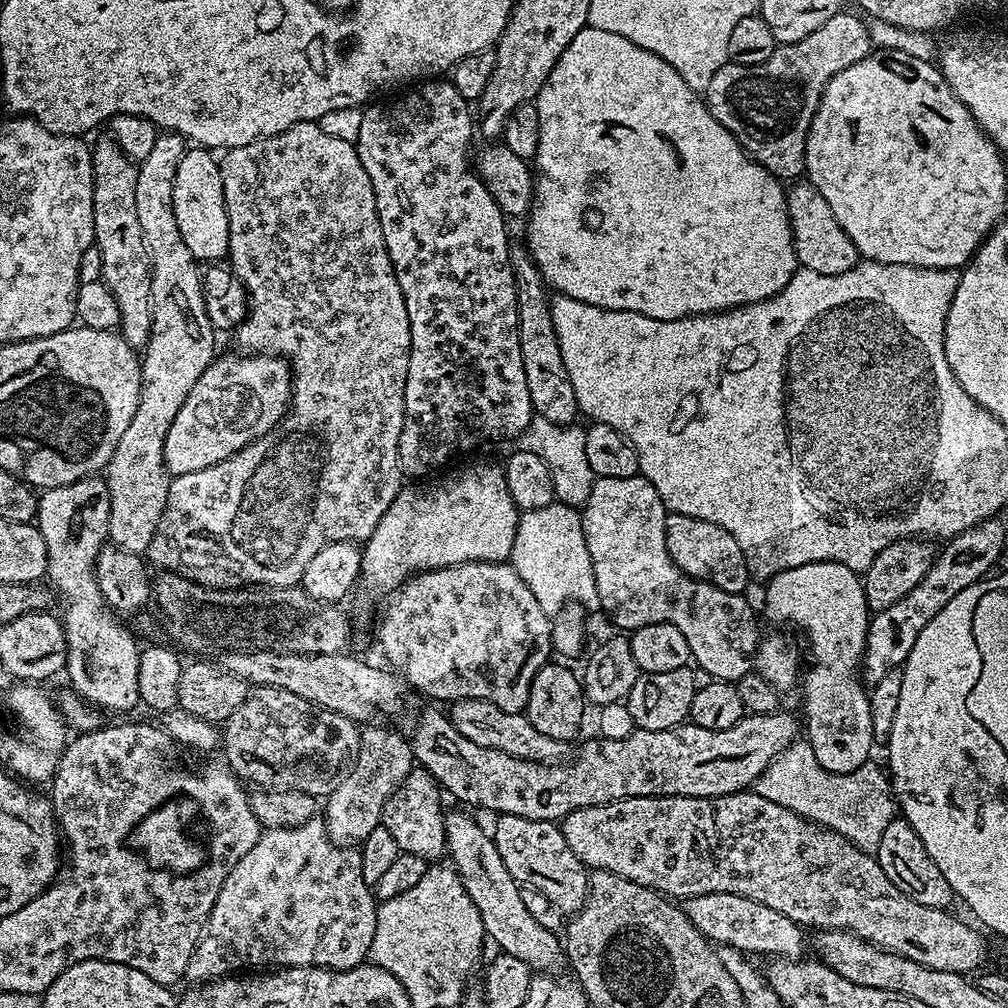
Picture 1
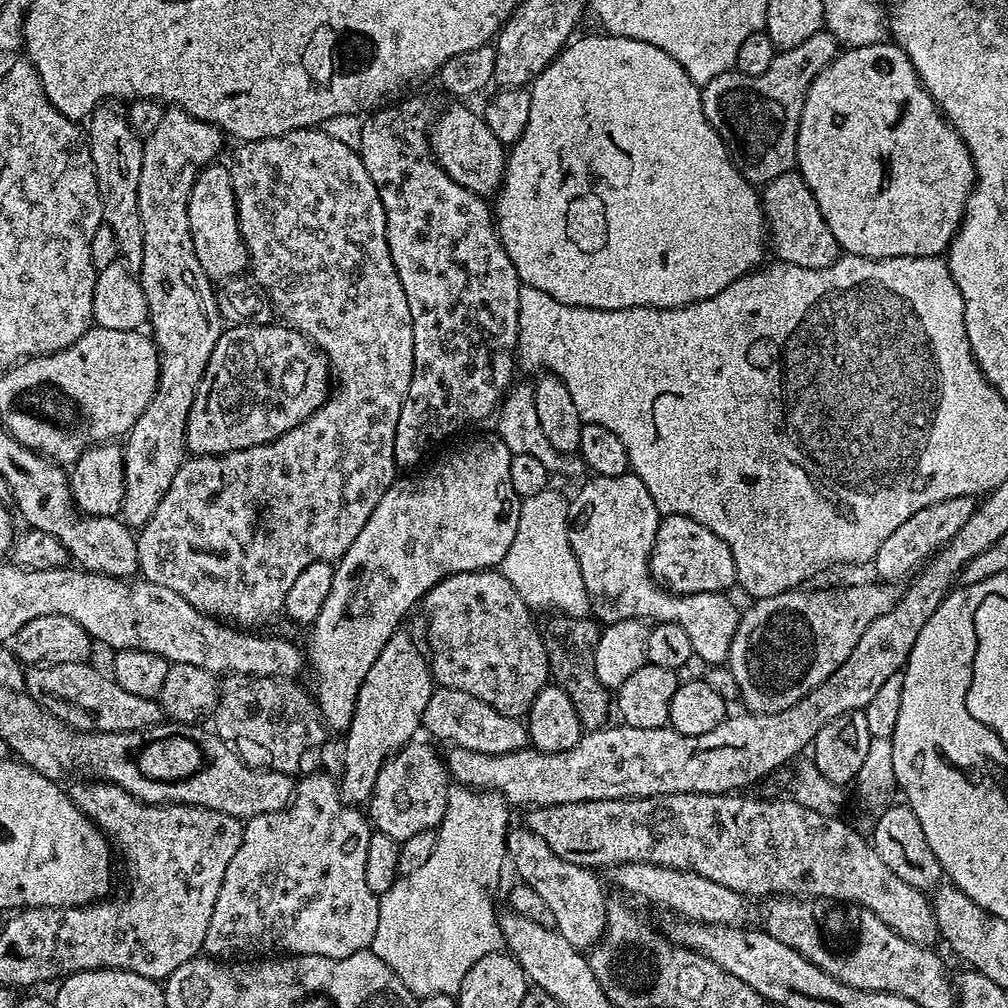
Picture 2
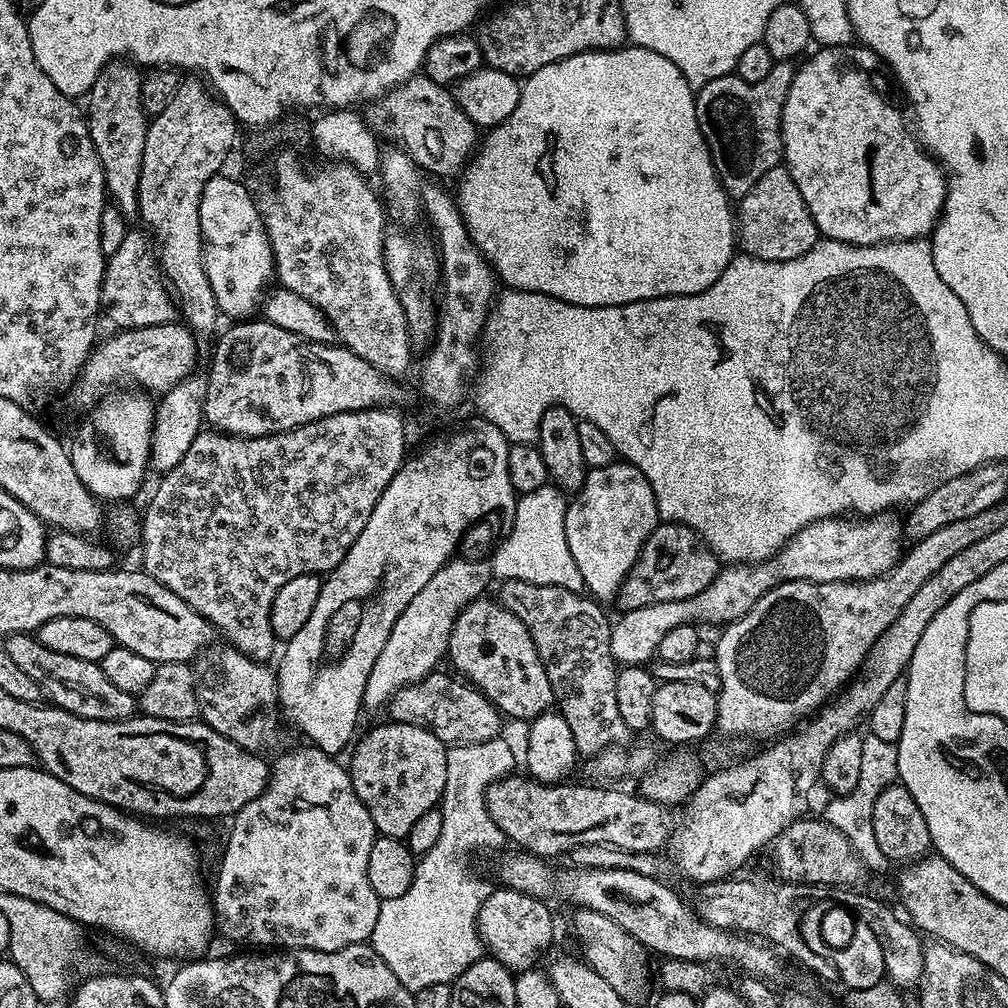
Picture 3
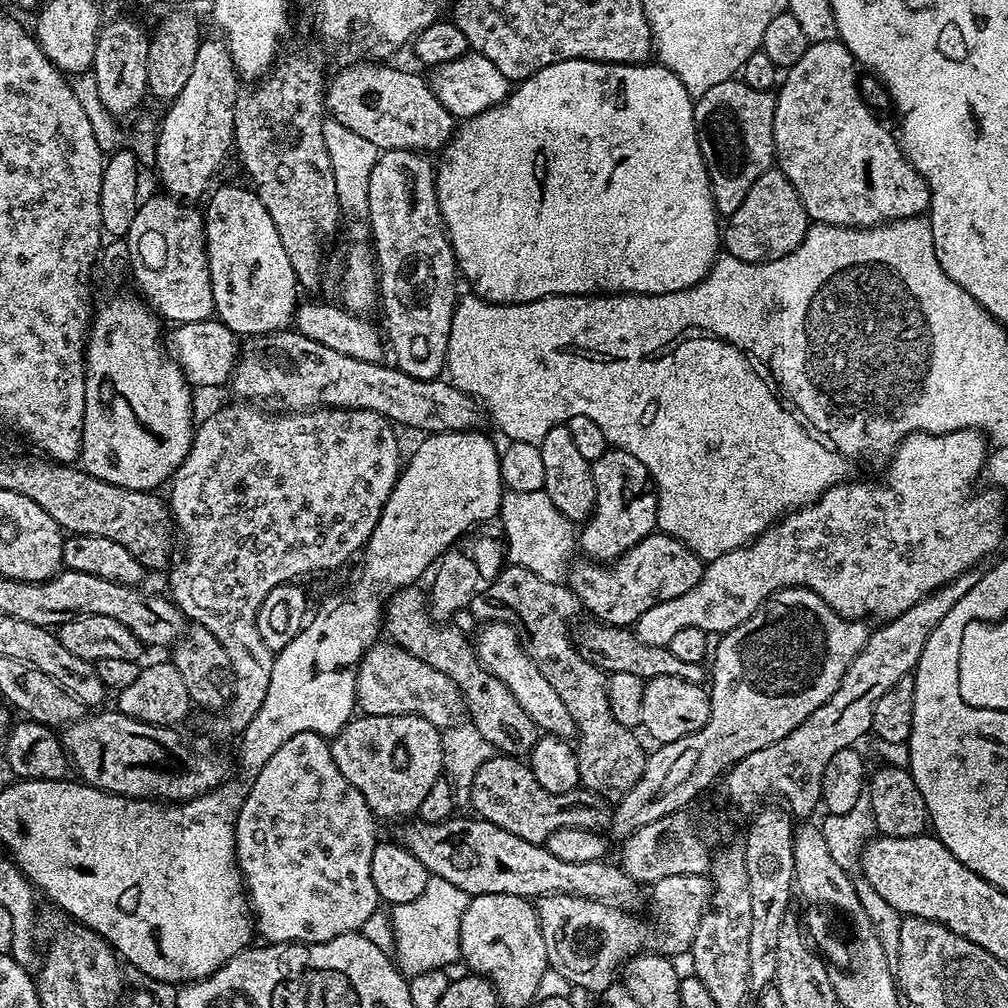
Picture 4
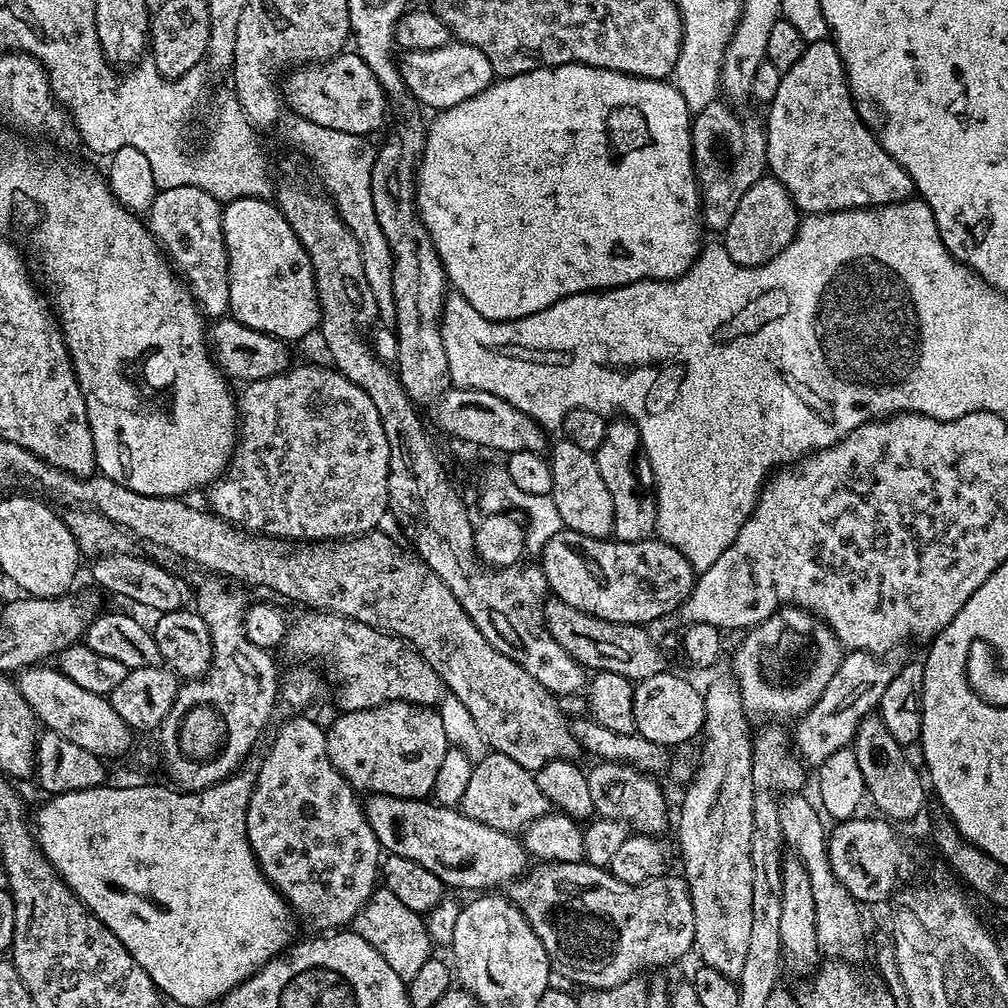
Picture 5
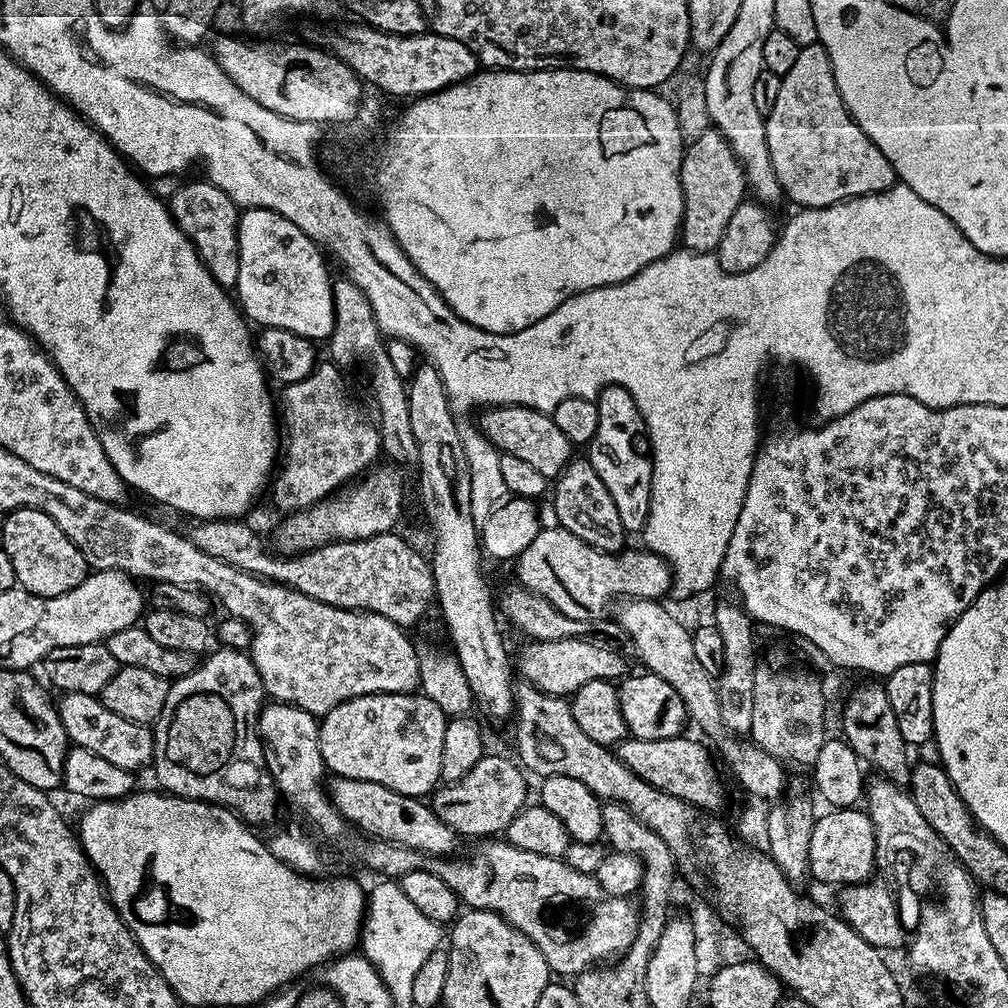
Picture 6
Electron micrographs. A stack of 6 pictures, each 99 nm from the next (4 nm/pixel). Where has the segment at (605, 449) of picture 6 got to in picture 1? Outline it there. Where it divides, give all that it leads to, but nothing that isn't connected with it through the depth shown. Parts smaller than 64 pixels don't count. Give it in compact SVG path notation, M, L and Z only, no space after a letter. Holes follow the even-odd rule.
M637 474L630 478L597 478L592 484L590 498L586 498L586 502L582 506L580 521L586 536L586 550L590 550L590 558L594 566L594 586L600 599L600 608L618 627L635 630L647 624L673 624L678 626L678 630L682 630L682 634L686 634L686 646L690 646L692 660L695 663L700 663L701 669L699 668L699 671L701 673L703 673L702 671L709 672L707 675L713 680L737 682L744 675L753 671L756 645L762 639L762 632L756 629L756 612L748 605L747 595L739 592L718 590L718 586L704 584L701 580L695 580L692 576L687 576L682 570L678 570L678 566L670 558L670 554L666 550L666 509L664 503L662 498L658 498L658 490L654 490L654 486L650 486L650 482L645 476Z

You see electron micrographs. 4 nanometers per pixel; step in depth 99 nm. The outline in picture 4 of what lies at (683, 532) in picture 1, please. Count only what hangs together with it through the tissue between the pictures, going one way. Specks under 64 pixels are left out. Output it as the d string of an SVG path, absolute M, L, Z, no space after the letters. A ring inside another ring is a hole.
M653 534L642 538L642 542L626 550L626 554L619 556L611 566L587 558L577 559L571 565L566 583L573 594L580 599L583 611L592 615L590 617L601 624L628 628L635 625L636 620L642 618L646 610L650 610L650 606L658 606L658 602L670 602L670 598L678 598L678 594L686 594L686 590L693 588L702 578L704 565L705 561L682 542L678 542L672 536Z

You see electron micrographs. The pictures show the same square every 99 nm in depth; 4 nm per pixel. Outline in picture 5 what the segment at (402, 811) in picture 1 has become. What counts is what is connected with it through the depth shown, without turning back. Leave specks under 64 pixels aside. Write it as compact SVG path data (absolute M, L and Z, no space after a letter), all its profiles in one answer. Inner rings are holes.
M389 700L386 704L379 704L366 710L354 710L353 712L340 712L337 720L332 725L327 725L328 753L330 762L338 769L342 775L348 779L353 788L364 794L386 794L387 796L397 796L398 798L410 798L418 800L427 797L434 786L434 778L438 778L438 766L442 766L442 758L446 758L446 750L449 748L446 730L442 727L442 718L435 707L427 704L411 704L401 700Z

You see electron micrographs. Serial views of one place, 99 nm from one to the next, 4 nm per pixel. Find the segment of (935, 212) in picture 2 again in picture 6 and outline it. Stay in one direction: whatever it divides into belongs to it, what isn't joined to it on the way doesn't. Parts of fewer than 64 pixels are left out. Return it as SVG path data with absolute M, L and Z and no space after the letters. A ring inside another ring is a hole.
M819 42L803 45L793 68L780 77L778 99L766 117L766 142L781 193L800 208L825 208L897 183L886 154L852 121L838 94L830 58Z

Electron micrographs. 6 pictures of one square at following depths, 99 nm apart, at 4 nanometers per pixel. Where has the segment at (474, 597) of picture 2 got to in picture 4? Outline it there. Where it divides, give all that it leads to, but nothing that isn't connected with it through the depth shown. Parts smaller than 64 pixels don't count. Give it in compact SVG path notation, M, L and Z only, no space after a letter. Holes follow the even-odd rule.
M488 622L481 628L484 629L474 636L474 647L477 658L483 662L486 670L490 670L490 674L494 674L494 678L498 678L498 682L502 682L506 690L514 694L514 698L518 698L518 706L522 706L522 710L530 714L541 733L571 741L577 735L574 718L570 718L570 710L566 710L562 698L558 698L558 693L554 691L554 686L546 682L542 670L538 670L530 654L526 654L524 644L520 641L520 633L508 624Z

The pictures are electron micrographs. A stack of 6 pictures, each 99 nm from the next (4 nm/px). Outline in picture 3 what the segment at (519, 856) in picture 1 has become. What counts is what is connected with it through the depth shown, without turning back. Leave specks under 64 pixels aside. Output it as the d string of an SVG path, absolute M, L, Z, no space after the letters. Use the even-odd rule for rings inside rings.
M589 908L575 909L572 916L572 932L580 943L583 959L614 988L616 994L625 1001L633 1002L640 996L640 988L648 984L648 959L650 953L643 948L618 922L606 918L606 914L598 914L598 910Z

